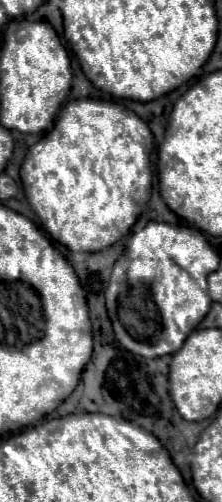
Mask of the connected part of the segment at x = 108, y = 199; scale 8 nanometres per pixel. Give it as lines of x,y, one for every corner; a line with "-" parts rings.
93,98
69,101
58,114
55,129
29,149
21,165
27,201
52,240
71,251
101,251
131,232
141,205
147,203
152,182
149,167
152,150
149,126
124,106

